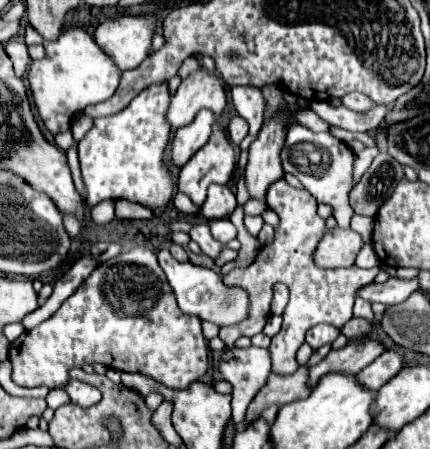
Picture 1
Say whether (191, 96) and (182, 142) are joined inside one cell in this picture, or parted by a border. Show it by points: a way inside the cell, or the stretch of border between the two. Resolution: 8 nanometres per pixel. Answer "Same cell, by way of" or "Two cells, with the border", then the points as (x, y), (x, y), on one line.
Two cells, with the border (172, 134), (176, 130), (191, 124), (200, 110), (211, 110), (218, 116)

